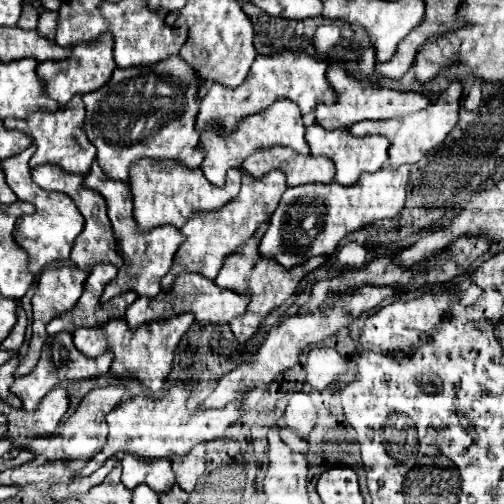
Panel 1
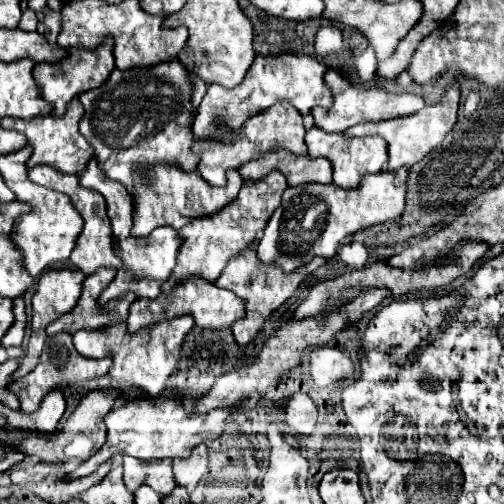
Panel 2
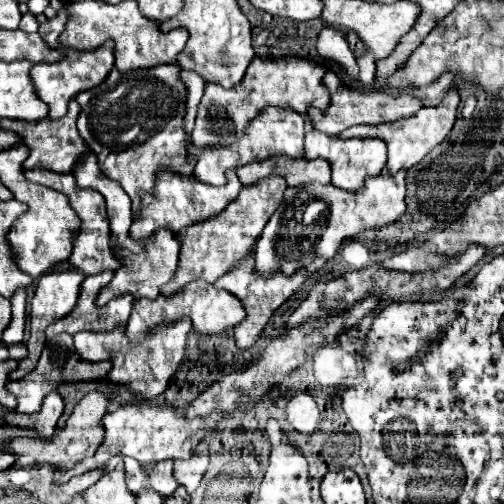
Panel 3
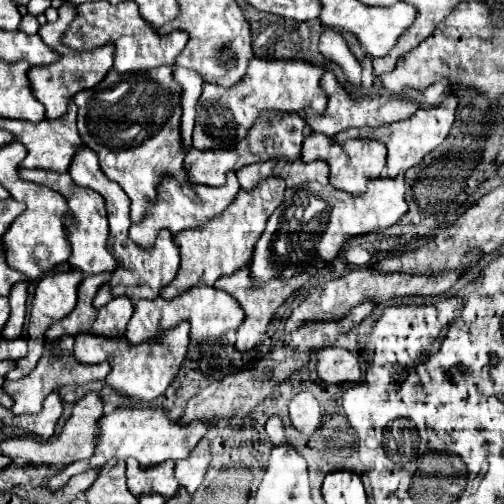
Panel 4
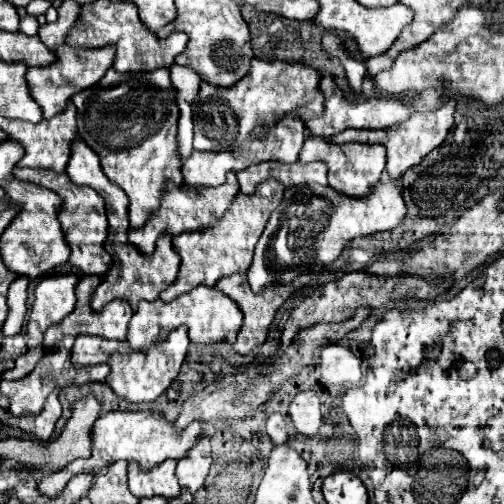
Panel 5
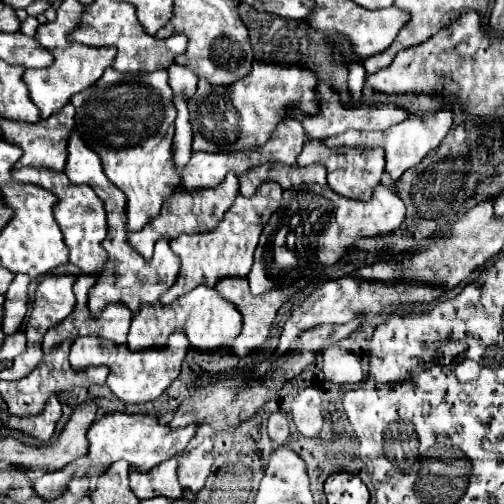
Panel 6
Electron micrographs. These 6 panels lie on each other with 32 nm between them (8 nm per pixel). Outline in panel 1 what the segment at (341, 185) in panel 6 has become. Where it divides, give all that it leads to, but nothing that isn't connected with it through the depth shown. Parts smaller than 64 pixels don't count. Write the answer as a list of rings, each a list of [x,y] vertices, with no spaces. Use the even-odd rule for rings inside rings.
[[[312,124],[306,128],[306,142],[310,146],[312,156],[328,156],[336,164],[336,182],[342,186],[352,186],[358,182],[362,172],[376,172],[388,160],[388,138],[384,136],[352,136],[348,128],[342,130],[326,130],[320,124]]]

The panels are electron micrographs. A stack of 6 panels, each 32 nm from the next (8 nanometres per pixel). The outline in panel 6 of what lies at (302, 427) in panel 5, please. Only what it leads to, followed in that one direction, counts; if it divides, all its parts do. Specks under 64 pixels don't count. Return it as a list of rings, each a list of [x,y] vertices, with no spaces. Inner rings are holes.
[[[306,388],[298,392],[298,396],[292,402],[292,420],[302,436],[314,438],[320,434],[320,428],[324,424],[322,408],[320,408],[320,390]]]

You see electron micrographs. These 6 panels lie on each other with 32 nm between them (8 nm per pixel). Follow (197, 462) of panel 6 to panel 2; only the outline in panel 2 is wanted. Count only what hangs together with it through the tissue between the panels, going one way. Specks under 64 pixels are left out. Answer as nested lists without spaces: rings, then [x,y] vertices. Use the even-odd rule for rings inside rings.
[[[198,444],[188,458],[174,460],[174,478],[178,486],[184,486],[188,492],[196,488],[200,478],[204,476],[208,466],[208,448],[206,444]]]

